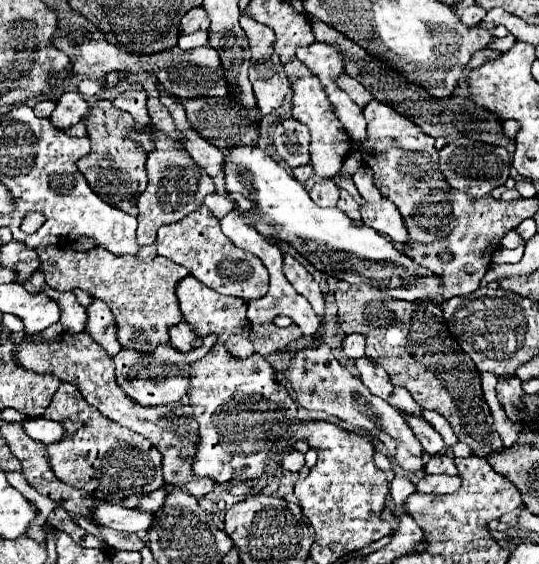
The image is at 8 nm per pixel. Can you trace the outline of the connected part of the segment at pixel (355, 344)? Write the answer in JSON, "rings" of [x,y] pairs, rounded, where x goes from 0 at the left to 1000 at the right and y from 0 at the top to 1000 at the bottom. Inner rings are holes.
{"rings":[[[646,594],[635,608],[635,619],[638,619],[638,633],[646,637],[668,637],[675,633],[675,615],[679,615],[679,601],[672,594]]]}

